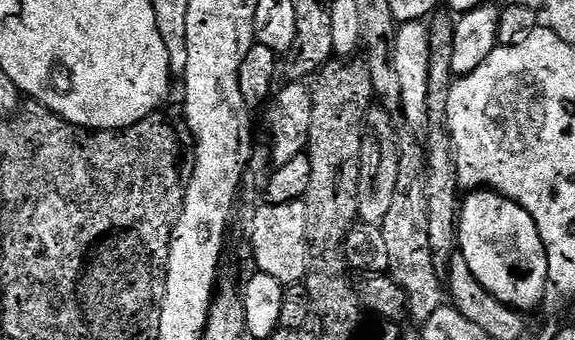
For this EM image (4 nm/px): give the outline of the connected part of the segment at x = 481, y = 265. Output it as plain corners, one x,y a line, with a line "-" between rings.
488,188
466,193
459,206
457,241
475,280
504,306
530,312
544,300
549,286
547,252
535,220
522,206

